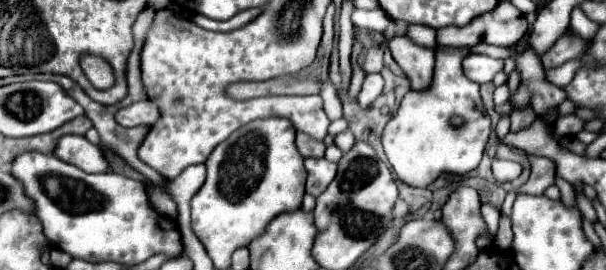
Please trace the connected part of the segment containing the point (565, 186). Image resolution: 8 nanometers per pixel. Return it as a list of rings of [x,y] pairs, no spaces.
[[[556,177],[554,185],[560,189],[560,195],[562,195],[562,201],[566,205],[574,205],[574,191],[572,191],[572,185],[568,181],[564,181],[562,177]]]

